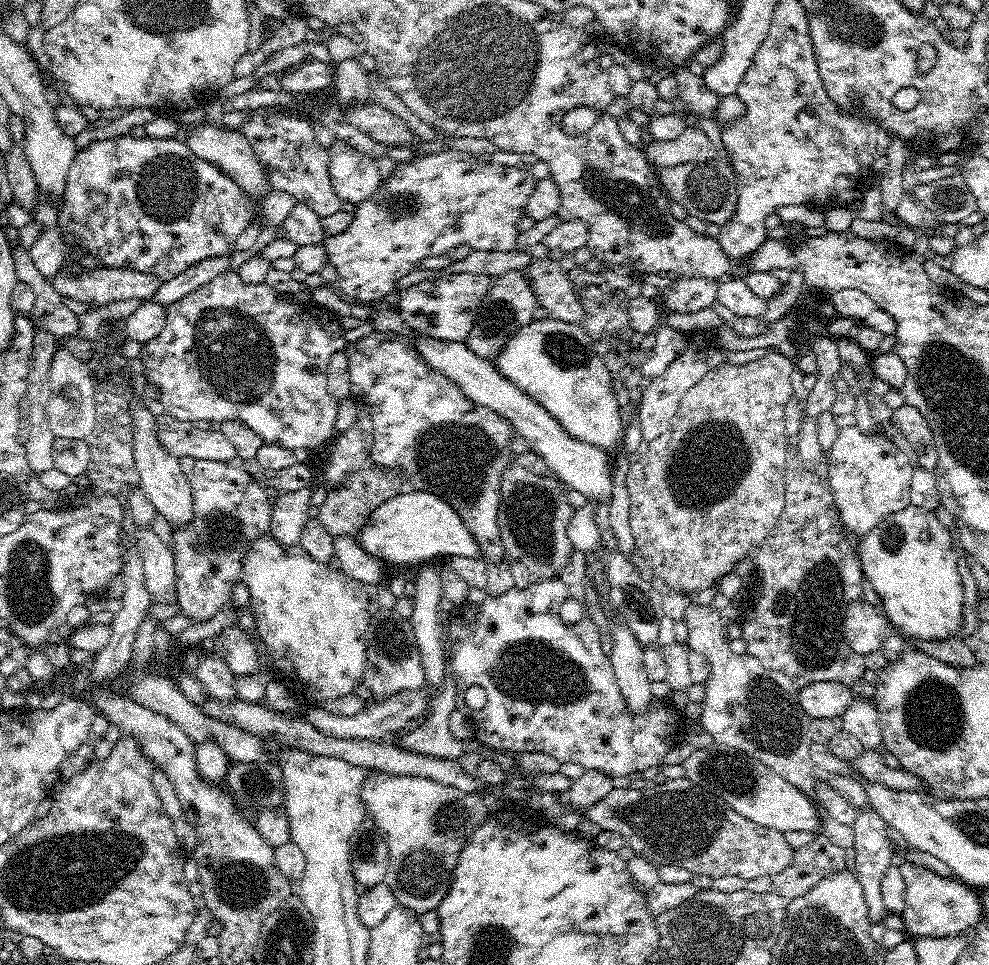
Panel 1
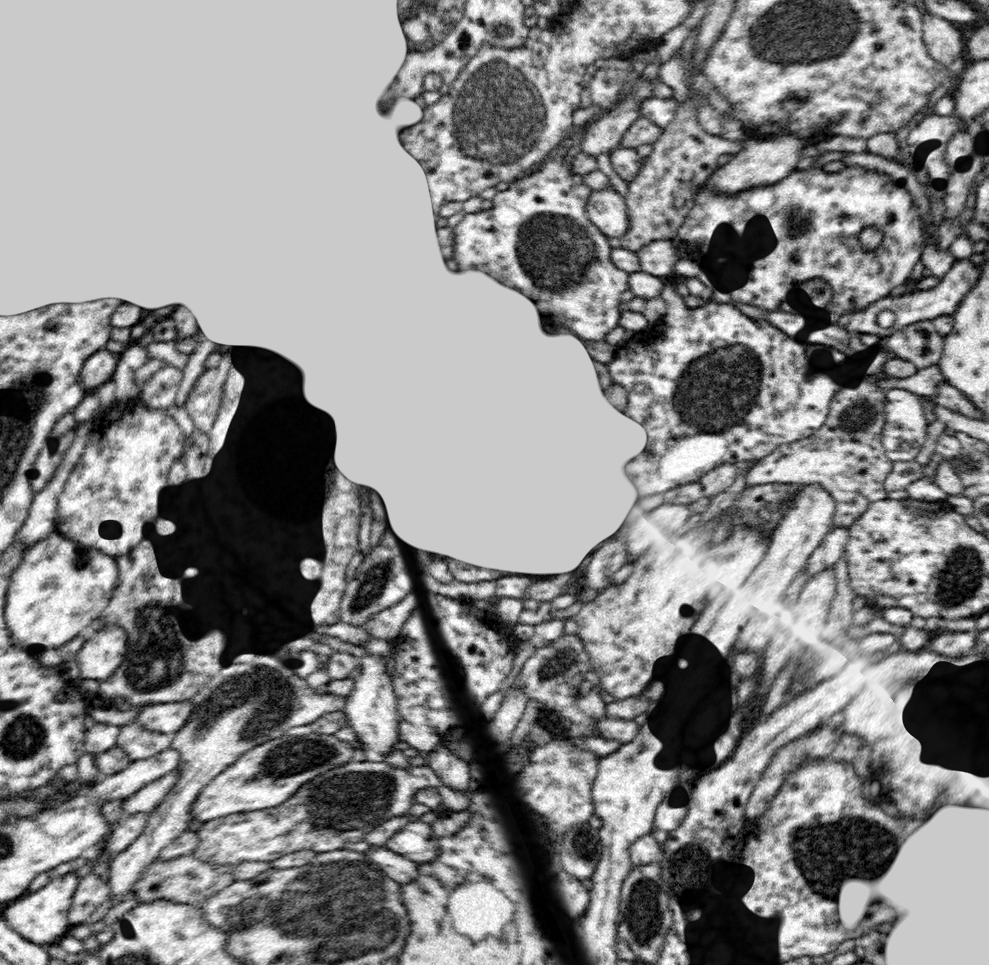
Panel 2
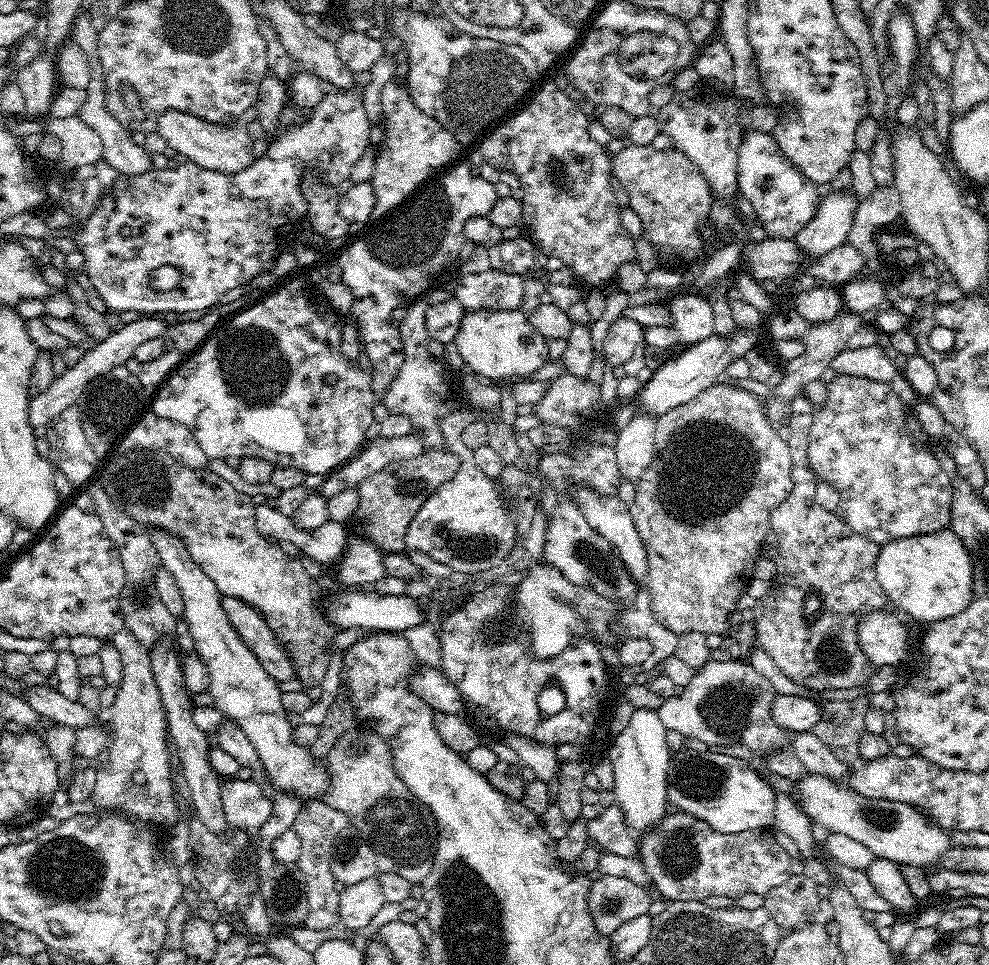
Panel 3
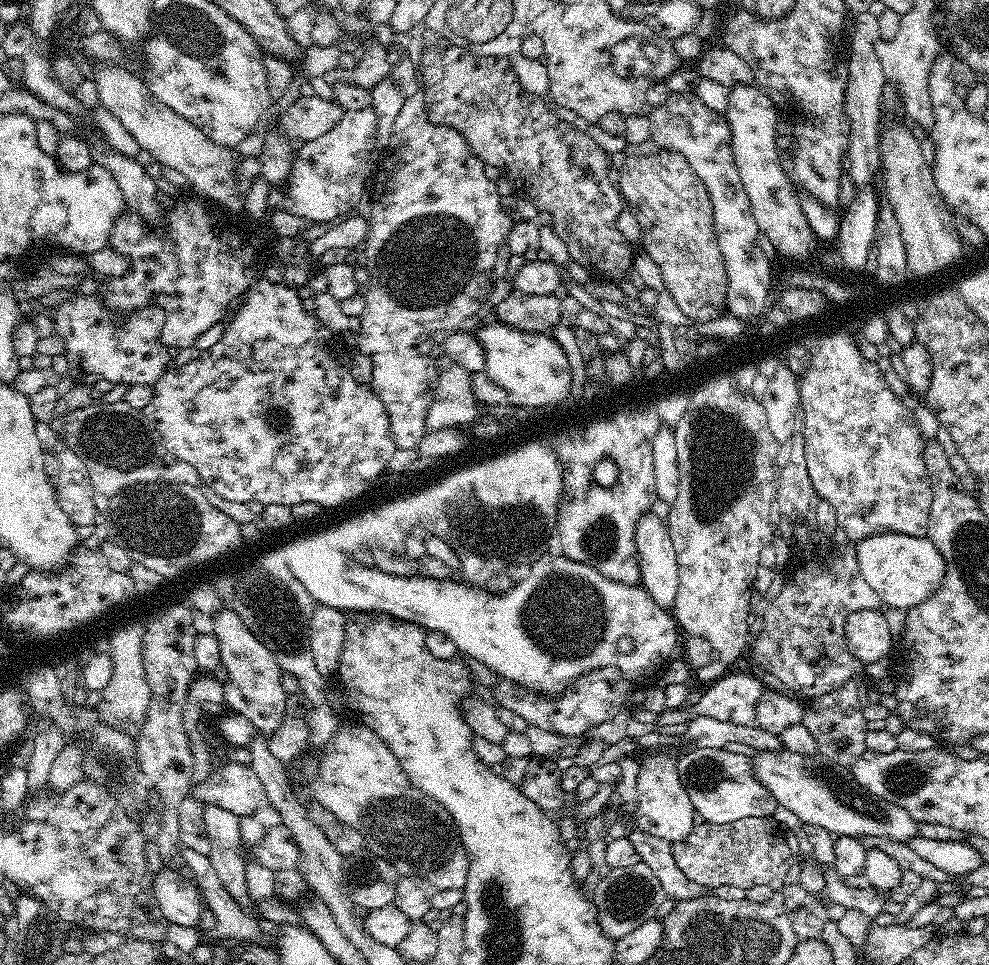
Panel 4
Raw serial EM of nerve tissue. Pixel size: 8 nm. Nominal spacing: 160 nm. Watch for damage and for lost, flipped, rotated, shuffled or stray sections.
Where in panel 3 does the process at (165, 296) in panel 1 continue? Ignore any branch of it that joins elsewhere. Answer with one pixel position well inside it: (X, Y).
(120, 347)

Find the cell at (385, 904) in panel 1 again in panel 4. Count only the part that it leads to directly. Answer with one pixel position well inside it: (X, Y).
(389, 927)

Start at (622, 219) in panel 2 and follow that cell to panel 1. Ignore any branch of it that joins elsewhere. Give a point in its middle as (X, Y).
(355, 177)

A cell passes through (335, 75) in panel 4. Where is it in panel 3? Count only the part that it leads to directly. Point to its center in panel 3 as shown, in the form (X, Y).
(359, 52)

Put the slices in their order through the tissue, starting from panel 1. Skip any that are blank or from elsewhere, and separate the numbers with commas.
1, 2, 3, 4

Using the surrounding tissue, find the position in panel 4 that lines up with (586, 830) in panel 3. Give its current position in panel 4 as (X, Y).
(607, 817)

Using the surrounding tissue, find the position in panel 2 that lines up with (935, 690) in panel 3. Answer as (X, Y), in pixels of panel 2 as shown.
(38, 709)

